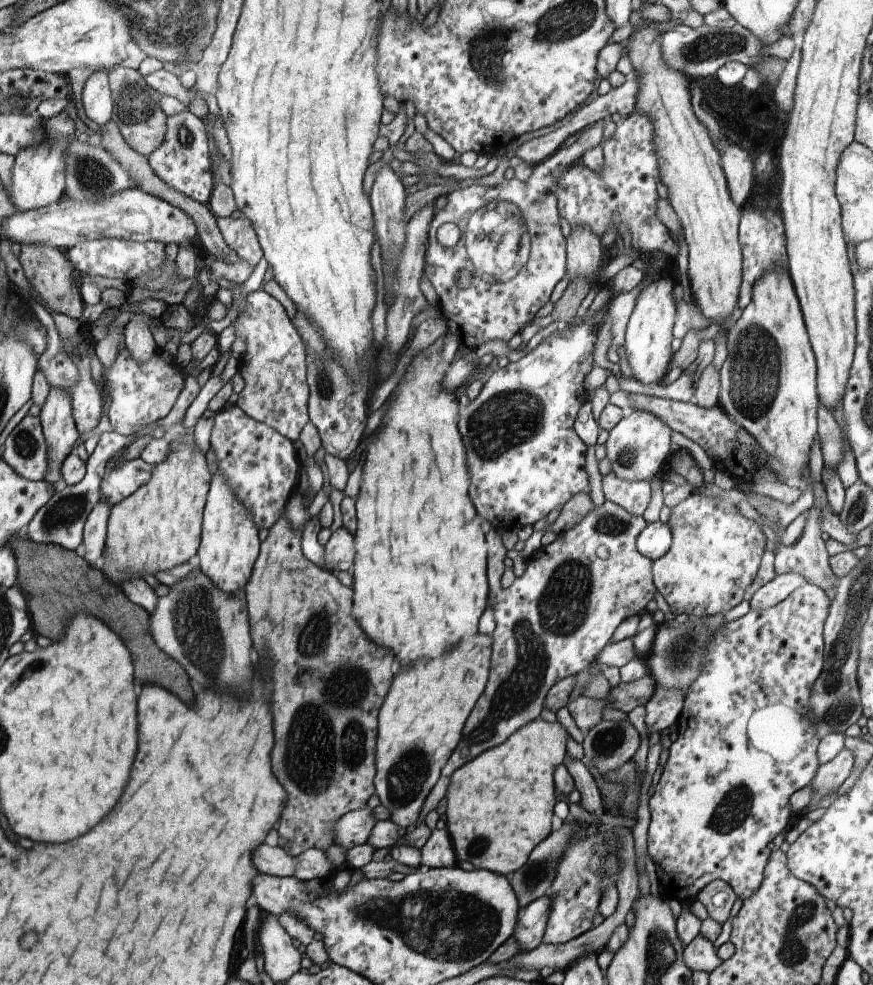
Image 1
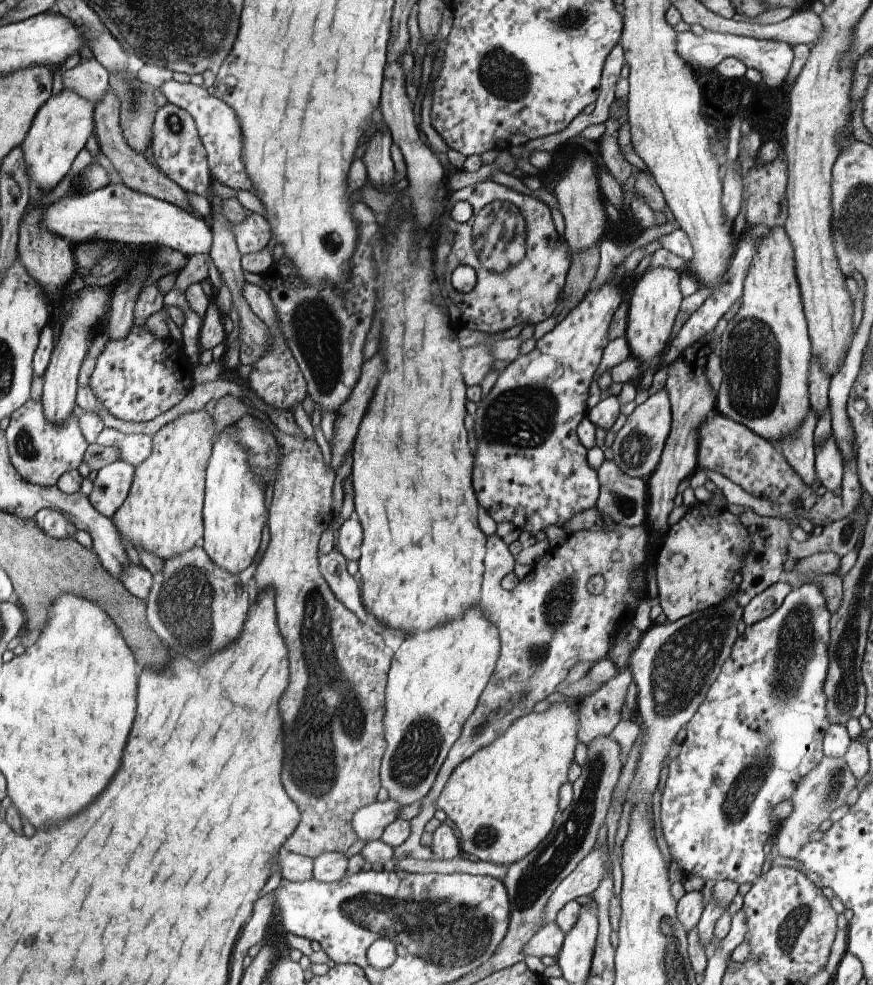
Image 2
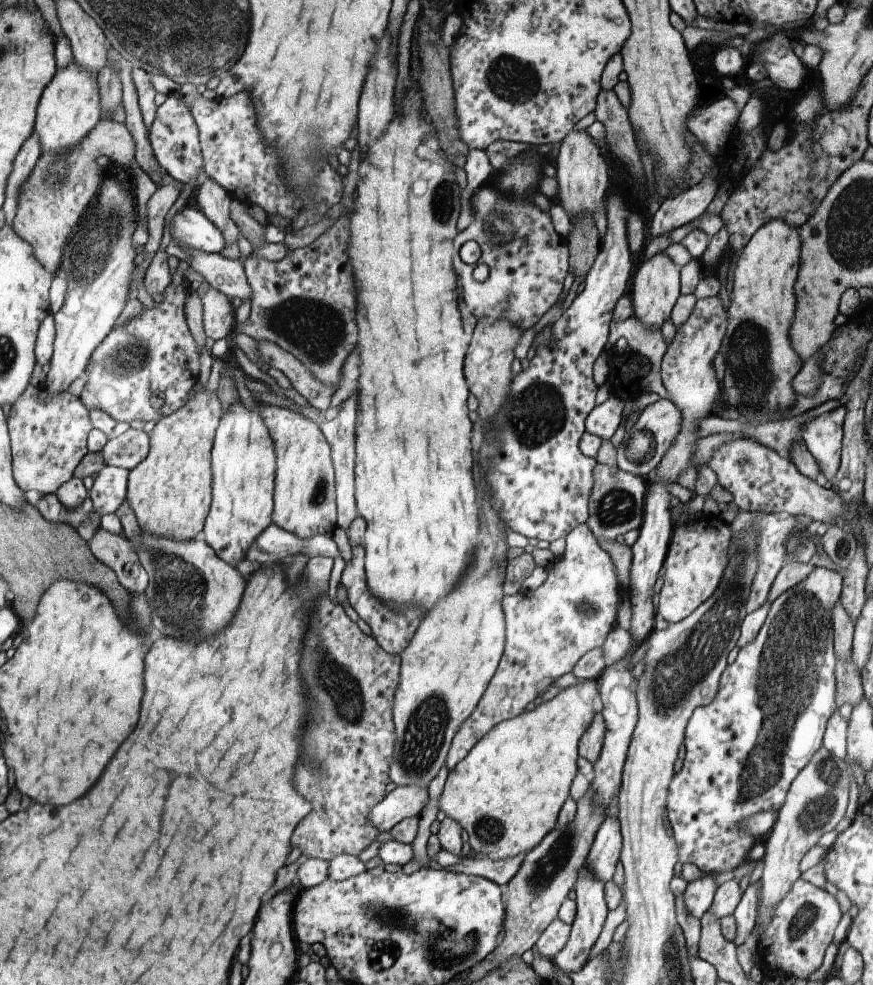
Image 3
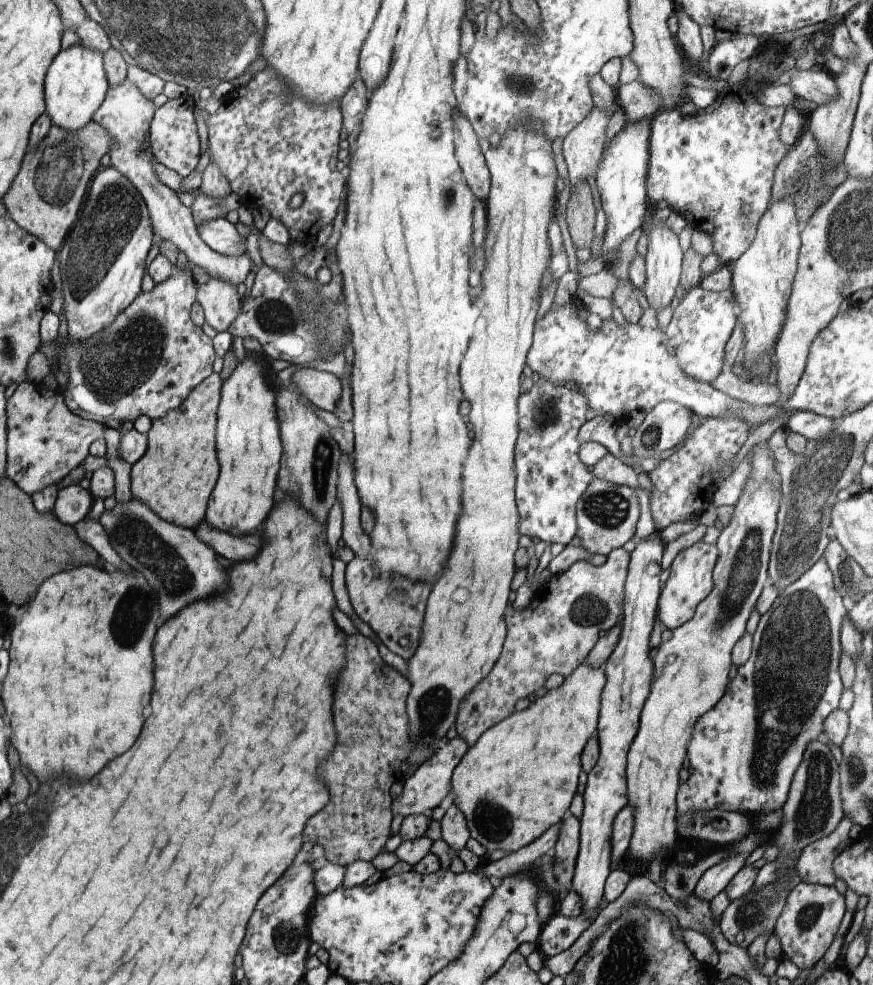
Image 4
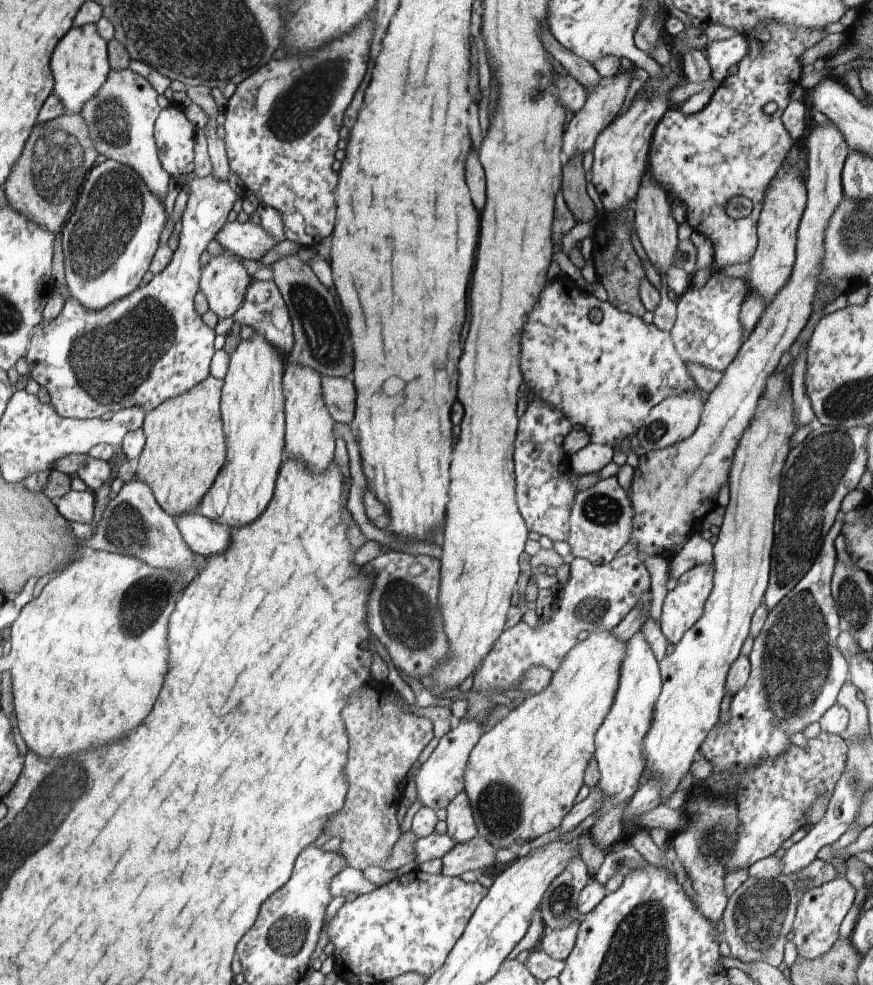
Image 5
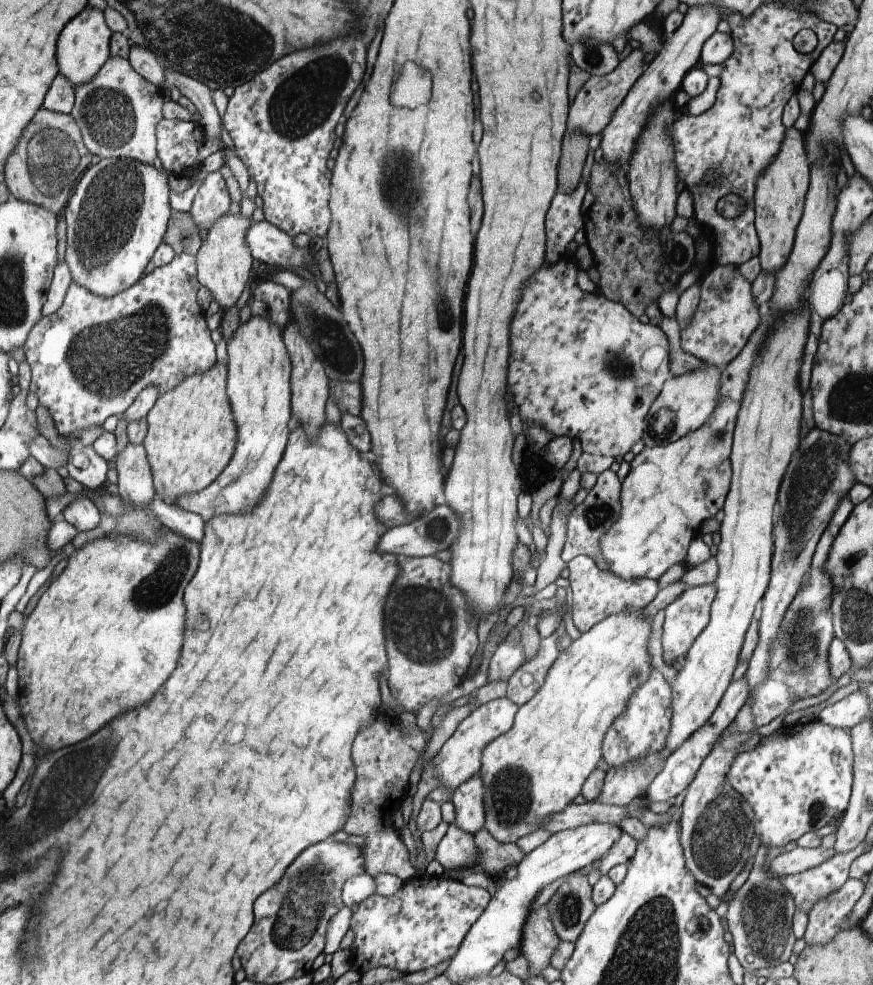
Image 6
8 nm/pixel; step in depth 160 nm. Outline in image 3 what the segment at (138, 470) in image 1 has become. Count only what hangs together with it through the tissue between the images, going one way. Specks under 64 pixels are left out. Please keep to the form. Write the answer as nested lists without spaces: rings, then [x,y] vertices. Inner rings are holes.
[[[104,465],[98,472],[94,486],[89,491],[93,511],[99,517],[116,513],[127,500],[127,480],[129,472],[118,466]]]

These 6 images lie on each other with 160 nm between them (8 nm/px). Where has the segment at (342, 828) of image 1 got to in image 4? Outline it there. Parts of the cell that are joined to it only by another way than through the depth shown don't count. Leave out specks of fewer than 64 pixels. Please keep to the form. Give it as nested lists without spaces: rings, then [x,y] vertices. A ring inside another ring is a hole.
[[[460,736],[448,739],[429,760],[420,765],[417,770],[404,782],[402,793],[394,799],[394,814],[405,816],[433,811],[452,790],[451,778],[456,766],[468,752],[469,746]]]

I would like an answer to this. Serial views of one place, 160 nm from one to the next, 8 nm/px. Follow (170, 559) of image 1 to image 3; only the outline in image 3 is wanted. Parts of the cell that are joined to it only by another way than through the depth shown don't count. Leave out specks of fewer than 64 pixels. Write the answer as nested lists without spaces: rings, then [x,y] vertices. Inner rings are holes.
[[[202,388],[190,398],[185,406],[176,413],[158,421],[153,430],[148,433],[149,454],[135,468],[129,471],[127,480],[126,504],[132,506],[132,512],[138,520],[141,532],[156,534],[160,538],[172,538],[186,542],[194,538],[205,529],[206,518],[212,509],[213,479],[211,468],[211,449],[214,440],[214,430],[220,422],[220,400],[217,394]]]

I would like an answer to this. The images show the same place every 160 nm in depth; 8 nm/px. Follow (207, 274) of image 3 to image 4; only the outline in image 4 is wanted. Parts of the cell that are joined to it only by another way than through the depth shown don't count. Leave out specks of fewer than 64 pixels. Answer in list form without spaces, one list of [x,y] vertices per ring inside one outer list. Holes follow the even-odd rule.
[[[126,78],[120,84],[110,86],[105,102],[94,114],[93,120],[102,125],[112,136],[113,142],[108,152],[111,156],[111,165],[126,175],[126,178],[134,183],[146,199],[146,206],[149,206],[150,218],[153,221],[153,230],[157,231],[158,237],[173,242],[186,254],[190,263],[201,266],[211,277],[220,277],[236,286],[245,280],[246,291],[241,300],[243,302],[252,290],[256,272],[265,264],[259,247],[262,231],[254,224],[250,227],[250,235],[246,238],[247,252],[237,257],[212,250],[200,238],[191,207],[182,205],[178,199],[177,190],[161,181],[154,170],[154,156],[148,144],[154,110],[156,110],[154,102],[150,102],[150,99],[146,98],[146,95],[133,82],[130,82],[130,79]]]

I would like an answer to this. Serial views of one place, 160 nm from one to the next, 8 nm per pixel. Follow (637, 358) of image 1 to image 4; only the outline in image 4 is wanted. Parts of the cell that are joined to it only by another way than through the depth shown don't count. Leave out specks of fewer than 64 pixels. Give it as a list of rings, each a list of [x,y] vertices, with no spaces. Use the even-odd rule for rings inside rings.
[[[647,206],[641,228],[648,235],[648,246],[645,256],[646,282],[643,294],[650,309],[656,312],[666,308],[672,302],[676,287],[679,284],[681,275],[681,264],[683,252],[678,245],[677,236],[665,225],[665,222],[658,222],[655,219],[656,209]]]

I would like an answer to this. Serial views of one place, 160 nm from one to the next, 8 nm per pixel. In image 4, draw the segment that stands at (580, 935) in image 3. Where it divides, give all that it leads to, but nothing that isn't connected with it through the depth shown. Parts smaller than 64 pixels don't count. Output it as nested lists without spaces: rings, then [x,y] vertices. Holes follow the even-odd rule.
[[[655,540],[637,544],[631,552],[629,571],[625,582],[625,597],[623,600],[623,619],[621,620],[621,633],[616,648],[604,664],[607,672],[607,683],[601,694],[601,707],[597,722],[597,739],[599,740],[599,757],[597,763],[587,774],[587,785],[583,794],[583,817],[579,826],[579,855],[574,869],[574,878],[571,888],[577,890],[583,900],[583,913],[589,917],[603,899],[605,882],[607,881],[611,865],[611,836],[616,815],[629,804],[627,797],[627,754],[637,735],[643,706],[651,693],[653,683],[653,659],[650,659],[650,632],[654,620],[657,619],[657,606],[659,603],[661,560],[665,547]]]

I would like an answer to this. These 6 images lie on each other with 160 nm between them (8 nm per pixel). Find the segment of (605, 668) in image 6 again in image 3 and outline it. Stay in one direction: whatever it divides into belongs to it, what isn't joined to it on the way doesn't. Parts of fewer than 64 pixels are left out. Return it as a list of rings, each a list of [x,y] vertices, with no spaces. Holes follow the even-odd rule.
[[[580,679],[578,684],[558,692],[552,700],[537,702],[534,710],[523,711],[515,718],[500,722],[449,772],[438,808],[468,833],[472,854],[482,853],[490,860],[526,854],[557,827],[560,808],[568,799],[570,785],[577,774],[580,738],[598,712],[597,682],[596,679]]]

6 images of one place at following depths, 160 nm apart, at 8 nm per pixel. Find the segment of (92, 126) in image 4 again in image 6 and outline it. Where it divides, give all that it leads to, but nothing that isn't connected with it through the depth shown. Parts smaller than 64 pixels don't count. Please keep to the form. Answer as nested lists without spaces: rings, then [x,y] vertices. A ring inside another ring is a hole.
[[[42,106],[8,158],[5,181],[16,198],[39,204],[54,214],[61,214],[71,197],[66,194],[72,192],[72,186],[79,181],[80,174],[89,168],[92,156],[74,116],[57,113]]]

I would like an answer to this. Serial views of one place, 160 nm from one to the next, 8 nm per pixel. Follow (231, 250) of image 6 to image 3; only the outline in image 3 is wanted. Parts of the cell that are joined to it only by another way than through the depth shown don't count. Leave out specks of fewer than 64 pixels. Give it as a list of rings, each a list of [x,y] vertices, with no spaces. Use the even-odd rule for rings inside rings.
[[[211,287],[199,296],[203,305],[203,328],[206,337],[215,342],[225,339],[228,332],[236,327],[232,300]]]

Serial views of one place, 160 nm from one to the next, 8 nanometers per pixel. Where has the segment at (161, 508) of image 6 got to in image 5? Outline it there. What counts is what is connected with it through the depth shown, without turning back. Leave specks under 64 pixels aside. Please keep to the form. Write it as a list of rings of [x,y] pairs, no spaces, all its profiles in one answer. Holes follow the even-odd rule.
[[[196,511],[179,514],[176,522],[185,541],[196,554],[206,558],[208,555],[224,552],[228,548],[230,542],[228,528],[218,522],[212,522]]]

